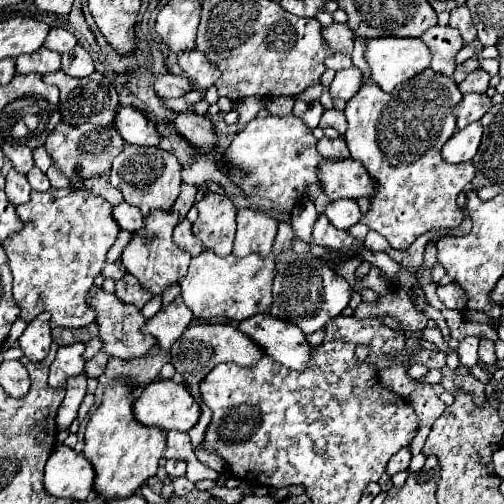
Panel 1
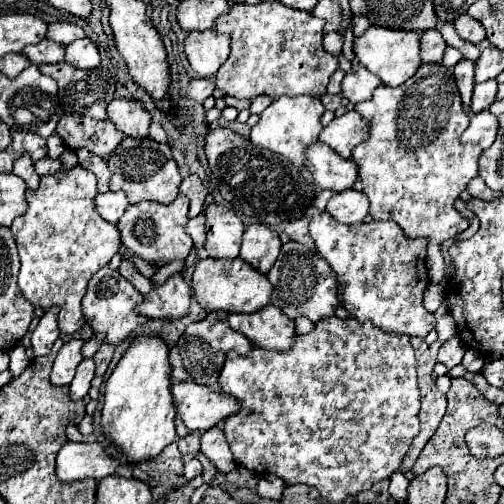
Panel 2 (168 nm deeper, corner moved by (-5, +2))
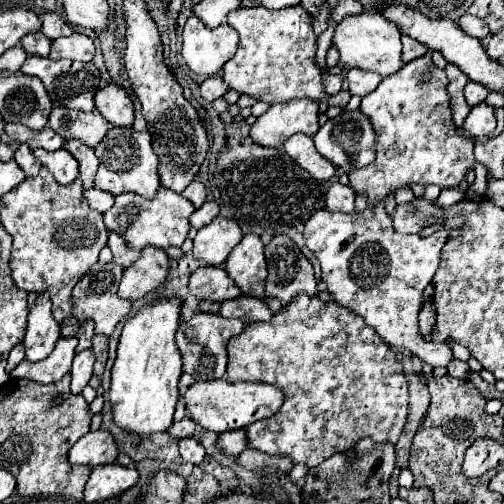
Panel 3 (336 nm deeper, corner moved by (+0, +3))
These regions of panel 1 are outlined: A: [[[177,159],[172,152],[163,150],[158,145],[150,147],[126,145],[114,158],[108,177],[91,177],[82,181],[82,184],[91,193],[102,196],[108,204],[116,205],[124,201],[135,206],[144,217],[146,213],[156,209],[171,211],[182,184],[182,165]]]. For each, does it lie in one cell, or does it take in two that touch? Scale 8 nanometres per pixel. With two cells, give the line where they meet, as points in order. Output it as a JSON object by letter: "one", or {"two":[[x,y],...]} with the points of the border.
{"A":{"two":[[108,177],[108,181],[119,190],[124,200]]}}

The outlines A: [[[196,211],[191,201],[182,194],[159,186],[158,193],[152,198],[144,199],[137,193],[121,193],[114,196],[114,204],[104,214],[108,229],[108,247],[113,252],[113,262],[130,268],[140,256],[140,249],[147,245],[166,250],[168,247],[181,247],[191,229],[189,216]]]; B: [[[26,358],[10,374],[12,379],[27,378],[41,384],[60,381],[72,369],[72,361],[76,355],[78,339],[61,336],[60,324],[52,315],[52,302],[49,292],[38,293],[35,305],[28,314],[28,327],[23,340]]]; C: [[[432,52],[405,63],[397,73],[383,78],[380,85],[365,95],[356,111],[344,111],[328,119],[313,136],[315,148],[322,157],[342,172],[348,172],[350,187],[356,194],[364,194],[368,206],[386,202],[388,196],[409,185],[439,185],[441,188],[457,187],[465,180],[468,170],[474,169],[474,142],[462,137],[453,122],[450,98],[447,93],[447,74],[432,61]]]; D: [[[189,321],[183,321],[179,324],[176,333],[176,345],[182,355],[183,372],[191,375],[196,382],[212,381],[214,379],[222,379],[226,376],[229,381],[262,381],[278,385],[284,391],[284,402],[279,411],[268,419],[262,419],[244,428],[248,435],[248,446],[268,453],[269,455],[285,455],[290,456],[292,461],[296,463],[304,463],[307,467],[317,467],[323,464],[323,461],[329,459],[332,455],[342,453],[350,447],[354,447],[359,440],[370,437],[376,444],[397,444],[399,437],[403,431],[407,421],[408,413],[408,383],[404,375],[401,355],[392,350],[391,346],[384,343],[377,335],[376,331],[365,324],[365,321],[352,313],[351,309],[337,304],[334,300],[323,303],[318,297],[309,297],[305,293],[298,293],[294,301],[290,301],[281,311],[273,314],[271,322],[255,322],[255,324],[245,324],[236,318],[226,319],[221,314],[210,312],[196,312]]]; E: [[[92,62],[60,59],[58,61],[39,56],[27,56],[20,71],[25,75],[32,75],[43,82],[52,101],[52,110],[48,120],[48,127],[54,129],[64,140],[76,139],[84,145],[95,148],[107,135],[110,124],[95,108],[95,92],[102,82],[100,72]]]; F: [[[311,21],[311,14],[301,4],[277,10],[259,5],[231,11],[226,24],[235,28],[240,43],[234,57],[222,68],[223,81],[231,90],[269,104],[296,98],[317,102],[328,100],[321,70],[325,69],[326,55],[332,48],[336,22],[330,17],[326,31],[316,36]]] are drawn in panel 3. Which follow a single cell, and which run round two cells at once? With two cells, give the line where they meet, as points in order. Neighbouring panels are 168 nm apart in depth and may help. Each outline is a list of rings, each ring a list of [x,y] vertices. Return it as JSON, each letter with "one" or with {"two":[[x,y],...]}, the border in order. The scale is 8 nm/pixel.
{"A":{"two":[[108,232],[115,230],[131,247],[139,250]]},"B":{"two":[[61,337],[56,341],[50,353],[41,360],[32,361],[25,358]]},"C":{"two":[[358,109],[372,125],[375,134],[375,157],[368,164],[353,168],[348,172]]},"D":{"two":[[246,324],[227,342],[226,375]]},"E":{"two":[[53,107],[59,105],[85,111],[96,108]]},"F":{"two":[[317,36],[315,63],[320,70]]}}

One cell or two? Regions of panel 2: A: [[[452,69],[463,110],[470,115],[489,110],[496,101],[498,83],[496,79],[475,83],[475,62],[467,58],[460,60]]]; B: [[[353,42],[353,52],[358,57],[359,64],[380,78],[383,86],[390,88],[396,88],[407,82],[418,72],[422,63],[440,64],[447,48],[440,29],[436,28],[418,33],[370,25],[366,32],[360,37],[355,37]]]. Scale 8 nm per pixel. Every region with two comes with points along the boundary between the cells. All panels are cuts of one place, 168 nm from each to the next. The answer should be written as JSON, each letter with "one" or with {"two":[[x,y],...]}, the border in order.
{"A":{"two":[[475,83],[470,97],[470,113]]},"B":{"two":[[420,33],[419,55],[422,62]]}}

